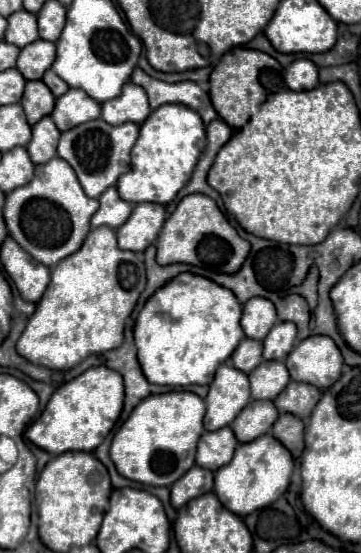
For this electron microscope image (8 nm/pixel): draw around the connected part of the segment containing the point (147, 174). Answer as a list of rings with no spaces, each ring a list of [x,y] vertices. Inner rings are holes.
[[[164,104],[154,110],[140,126],[140,136],[132,148],[132,164],[126,174],[120,176],[116,188],[122,200],[130,204],[156,202],[168,204],[190,180],[192,170],[206,146],[204,122],[194,110],[180,104]]]

